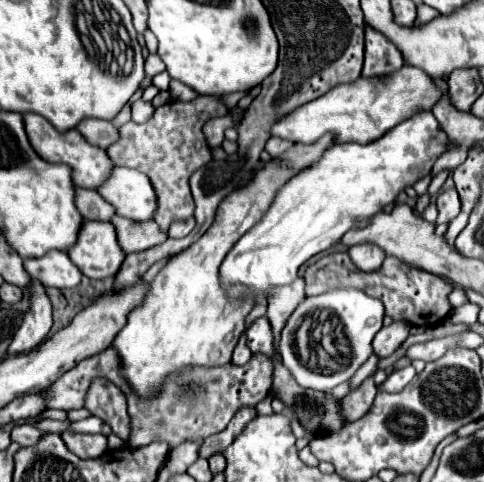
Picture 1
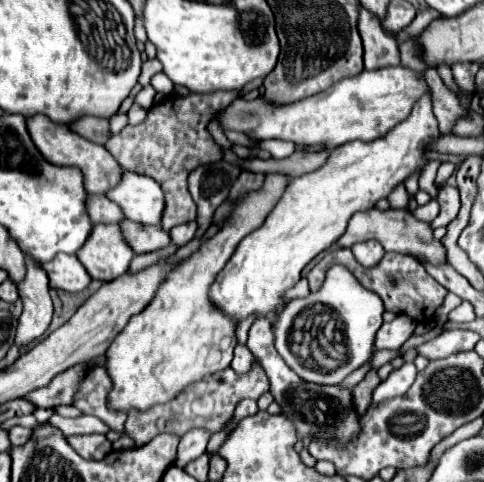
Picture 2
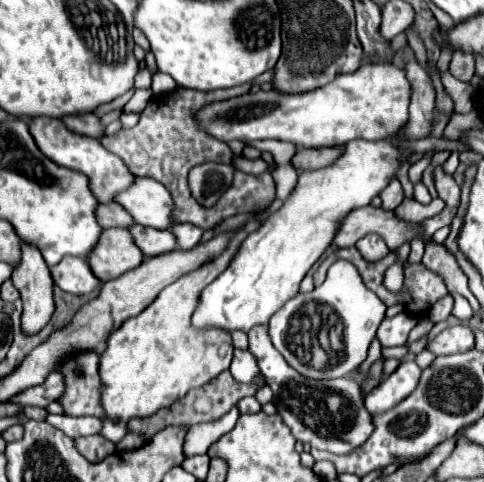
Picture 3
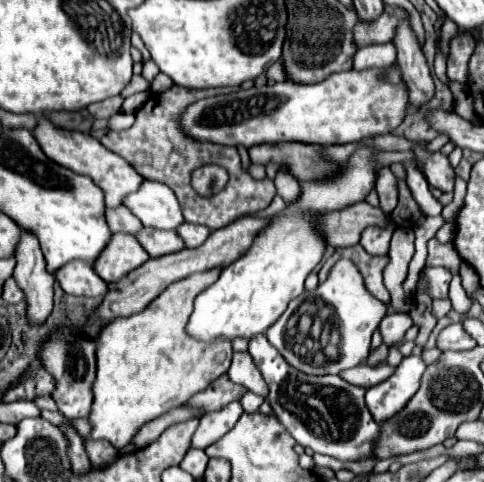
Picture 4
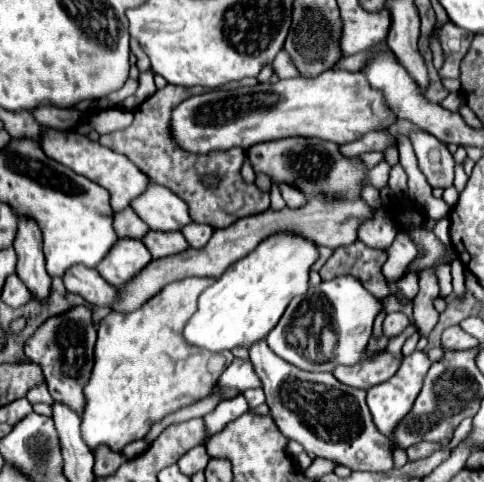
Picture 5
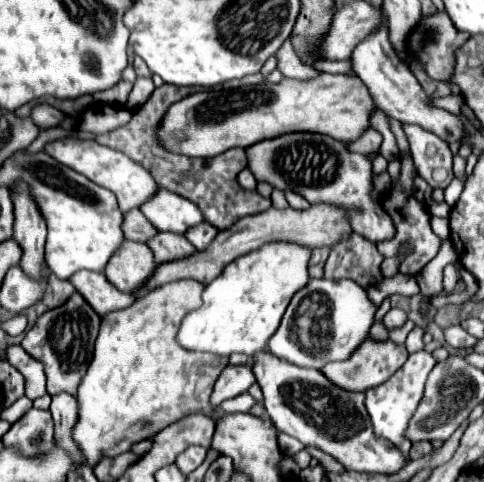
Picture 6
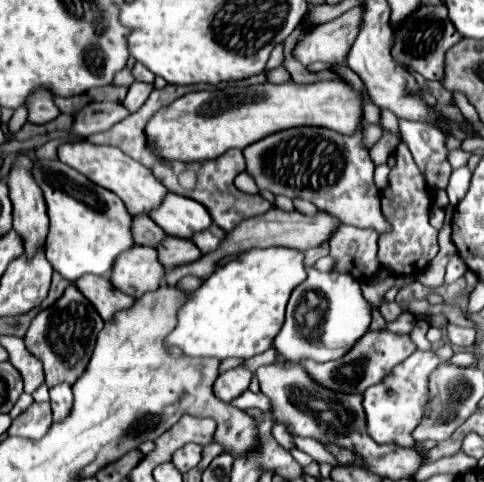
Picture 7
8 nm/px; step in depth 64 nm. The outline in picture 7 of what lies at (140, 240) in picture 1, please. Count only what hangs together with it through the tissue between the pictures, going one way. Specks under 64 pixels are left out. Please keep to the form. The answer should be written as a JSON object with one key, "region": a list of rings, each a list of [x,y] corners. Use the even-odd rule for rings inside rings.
{"region":[[[166,236],[164,244],[158,248],[158,256],[166,270],[174,270],[200,260],[202,252],[192,240],[176,240],[172,236]]]}

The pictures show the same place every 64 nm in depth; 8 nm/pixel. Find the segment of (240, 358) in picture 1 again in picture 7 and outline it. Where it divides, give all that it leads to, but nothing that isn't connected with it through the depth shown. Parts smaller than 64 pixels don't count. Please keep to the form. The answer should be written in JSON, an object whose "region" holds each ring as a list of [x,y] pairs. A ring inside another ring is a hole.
{"region":[[[242,366],[228,370],[228,372],[220,374],[216,380],[216,396],[220,400],[232,402],[234,398],[238,398],[248,388],[250,380],[252,380],[252,374]]]}

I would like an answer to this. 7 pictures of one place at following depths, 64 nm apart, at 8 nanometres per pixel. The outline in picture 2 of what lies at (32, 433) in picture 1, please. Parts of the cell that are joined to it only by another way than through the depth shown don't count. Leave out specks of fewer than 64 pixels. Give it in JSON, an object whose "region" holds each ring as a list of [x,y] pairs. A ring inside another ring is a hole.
{"region":[[[14,426],[14,428],[10,428],[10,430],[8,430],[8,438],[10,438],[10,442],[12,442],[12,444],[24,444],[24,442],[28,440],[30,432],[32,432],[30,428]]]}

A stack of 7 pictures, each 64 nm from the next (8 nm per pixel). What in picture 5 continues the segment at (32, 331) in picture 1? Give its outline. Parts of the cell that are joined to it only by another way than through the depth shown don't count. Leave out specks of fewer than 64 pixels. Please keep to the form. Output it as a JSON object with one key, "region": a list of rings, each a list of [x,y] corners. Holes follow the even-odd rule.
{"region":[[[18,216],[18,230],[14,238],[14,248],[18,254],[16,274],[34,292],[36,298],[44,300],[50,292],[50,276],[46,272],[44,252],[42,252],[42,230],[38,222],[30,216]]]}

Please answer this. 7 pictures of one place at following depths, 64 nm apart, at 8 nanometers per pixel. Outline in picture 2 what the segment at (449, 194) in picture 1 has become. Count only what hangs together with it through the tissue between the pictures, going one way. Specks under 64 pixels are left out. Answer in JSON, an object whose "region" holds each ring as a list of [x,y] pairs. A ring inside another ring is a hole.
{"region":[[[442,184],[438,188],[438,202],[440,202],[440,214],[430,222],[432,230],[440,228],[440,226],[448,226],[458,210],[460,210],[460,194],[458,194],[458,188],[456,186],[448,186],[448,184]]]}

